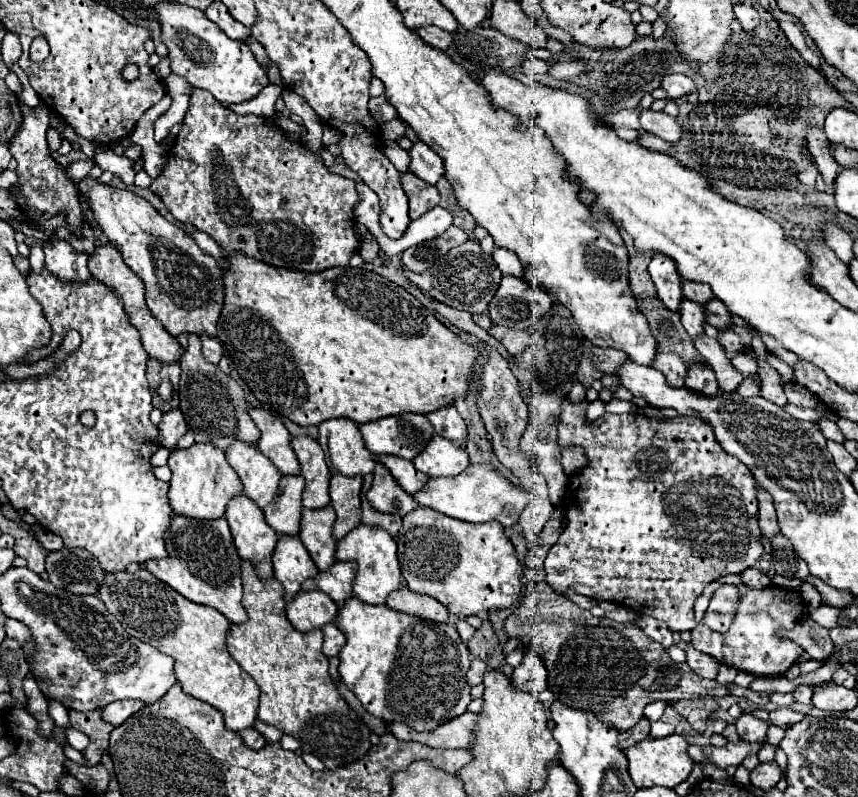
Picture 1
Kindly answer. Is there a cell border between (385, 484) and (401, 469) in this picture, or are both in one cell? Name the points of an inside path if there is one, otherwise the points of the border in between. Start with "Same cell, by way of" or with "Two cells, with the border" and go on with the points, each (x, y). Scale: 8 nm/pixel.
Two cells, with the border (378, 462), (381, 462), (388, 470), (390, 470), (392, 476), (396, 479), (396, 482), (408, 494), (413, 495)

